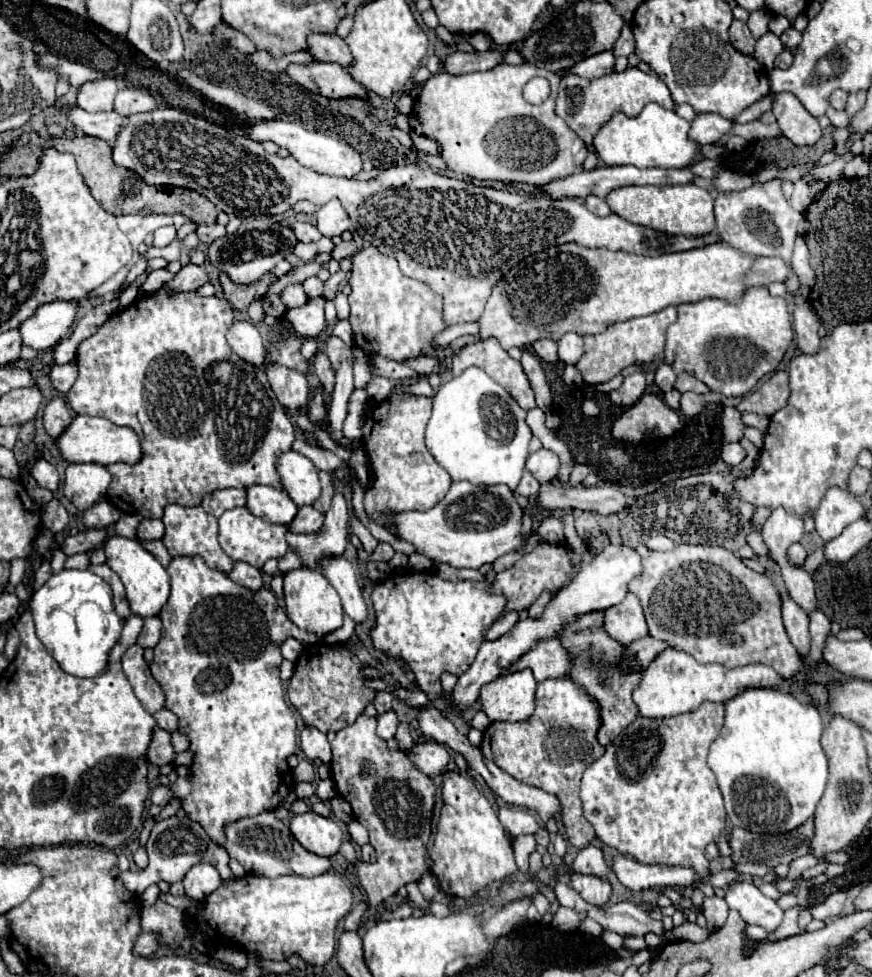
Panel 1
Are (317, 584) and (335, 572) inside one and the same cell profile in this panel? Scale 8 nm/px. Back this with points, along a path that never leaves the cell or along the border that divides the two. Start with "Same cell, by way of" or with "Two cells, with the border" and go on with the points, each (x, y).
Two cells, with the border (318, 568), (340, 595), (345, 615)

